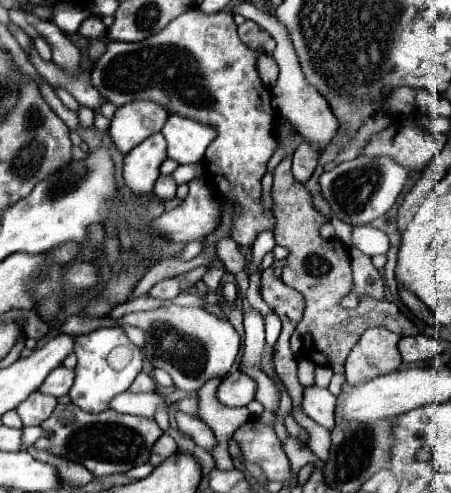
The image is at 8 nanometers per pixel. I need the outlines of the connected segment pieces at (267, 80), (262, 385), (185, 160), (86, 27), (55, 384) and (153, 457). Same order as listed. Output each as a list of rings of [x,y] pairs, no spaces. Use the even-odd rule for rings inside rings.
[[[262,54],[260,60],[258,60],[258,72],[260,72],[260,78],[264,82],[264,86],[272,88],[276,84],[276,62],[272,56],[268,54]]]
[[[240,366],[240,370],[242,370],[244,374],[248,374],[250,378],[254,378],[254,382],[256,382],[256,400],[258,400],[264,408],[268,408],[268,410],[274,412],[274,410],[278,408],[280,394],[278,394],[278,390],[274,388],[274,382],[266,376],[266,372],[260,370],[260,368],[254,368],[254,366]]]
[[[172,114],[162,128],[168,142],[168,158],[178,164],[200,164],[208,144],[216,136],[214,132],[212,126]]]
[[[86,18],[78,28],[78,34],[82,34],[84,38],[100,38],[106,34],[106,26],[102,22],[90,22],[90,18]]]
[[[58,366],[56,370],[52,370],[52,374],[42,382],[40,390],[44,394],[50,394],[50,396],[66,396],[70,386],[72,386],[72,380],[74,380],[74,370],[72,368],[66,368],[66,366]]]
[[[162,434],[160,436],[160,440],[154,444],[154,448],[152,448],[152,454],[150,454],[150,464],[152,466],[158,466],[160,462],[164,462],[166,458],[170,458],[170,456],[174,456],[174,452],[178,452],[178,444],[174,442],[174,438],[172,436],[168,436],[168,434]]]

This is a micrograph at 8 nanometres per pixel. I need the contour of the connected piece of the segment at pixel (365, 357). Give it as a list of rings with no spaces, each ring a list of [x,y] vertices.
[[[384,328],[366,330],[348,354],[346,382],[350,386],[356,386],[370,378],[398,370],[402,364],[400,352],[396,348],[398,340],[398,334]]]

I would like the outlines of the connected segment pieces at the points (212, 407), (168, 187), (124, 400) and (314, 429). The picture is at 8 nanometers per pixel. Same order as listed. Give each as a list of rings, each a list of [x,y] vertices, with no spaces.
[[[210,378],[210,382],[198,390],[198,416],[216,436],[216,446],[210,452],[216,466],[220,470],[230,470],[232,456],[228,452],[228,440],[242,422],[248,422],[250,414],[246,414],[246,408],[228,408],[220,404],[216,400],[216,382],[220,382],[220,378]]]
[[[160,176],[160,178],[156,180],[154,194],[156,194],[158,198],[162,198],[164,202],[174,200],[174,198],[176,198],[176,184],[174,184],[174,180],[172,180],[170,176]]]
[[[128,390],[128,392],[118,394],[112,400],[110,408],[116,410],[116,412],[122,412],[122,414],[136,414],[136,416],[150,418],[152,420],[160,408],[166,408],[168,410],[168,404],[166,404],[164,396],[160,396],[158,392],[134,394],[134,392]]]
[[[292,408],[292,416],[294,416],[294,420],[310,434],[308,448],[310,448],[322,462],[326,462],[326,458],[328,458],[328,448],[330,448],[330,432],[324,430],[324,426],[318,426],[314,420],[310,420],[300,408]]]

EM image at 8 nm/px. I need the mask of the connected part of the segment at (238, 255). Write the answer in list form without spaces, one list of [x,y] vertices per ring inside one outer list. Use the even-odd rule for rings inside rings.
[[[220,238],[216,242],[216,256],[224,262],[226,270],[232,272],[232,274],[246,268],[246,258],[244,258],[242,250],[238,248],[238,244],[232,238]]]

